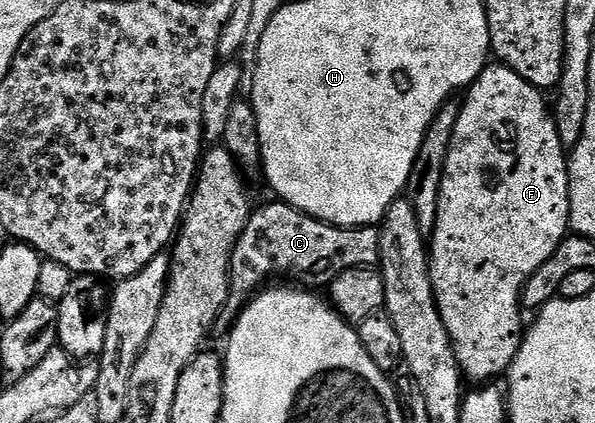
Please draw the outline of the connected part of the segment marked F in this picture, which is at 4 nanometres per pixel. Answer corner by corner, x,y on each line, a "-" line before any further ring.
490,63
486,65
483,72
473,81
469,86
467,92
464,94
461,101
461,110
459,111
459,123
455,123
455,135
451,139
451,151
447,151
447,163
445,164
445,170
443,171
443,183
441,184
441,190
439,191
439,215
437,216
437,222
433,228
431,234
431,244
428,246
427,252
429,254
429,274
431,275
431,283
433,284
433,290
435,291
435,299
437,300
437,306
439,307
439,315
443,319
443,323
447,327
447,335
451,339
453,344
453,350
457,356
457,365
461,368
462,374
466,378
469,377
473,383
489,383
500,375
508,374
509,369
513,365
515,355
519,351
521,346
521,338
523,336
523,324
521,325
521,313
523,314
523,306
521,304
521,291
525,288
527,279
531,279
531,275
535,275
535,271
539,267
543,267
543,263
547,263
547,259
551,259
553,252
561,246
562,241
565,240
567,234
570,232
569,227
569,162
567,160
567,150
562,145
559,139
559,131
555,131
555,123
553,122
553,115
550,106
545,105
542,90
537,89
531,83
527,83
527,79
523,79
519,75
515,75
515,71
511,71
507,66
500,63

